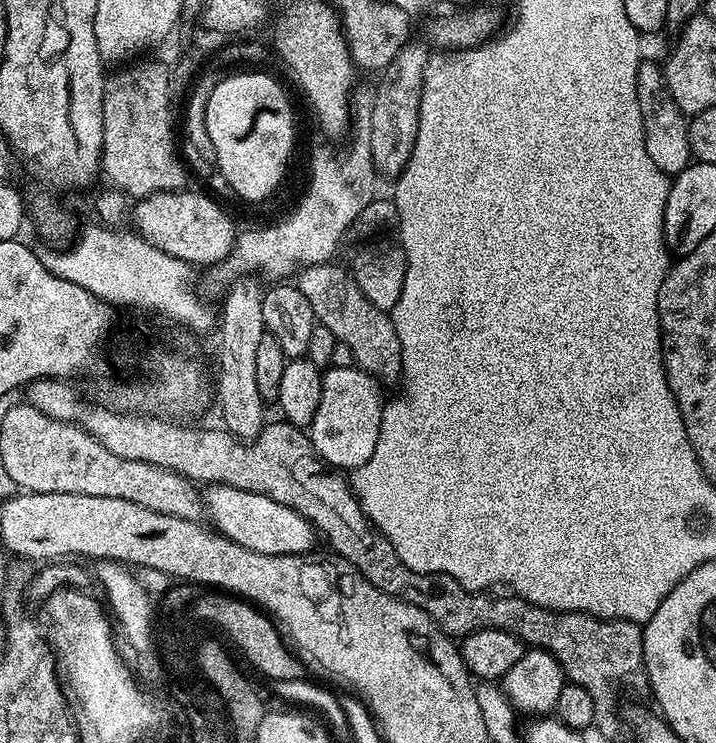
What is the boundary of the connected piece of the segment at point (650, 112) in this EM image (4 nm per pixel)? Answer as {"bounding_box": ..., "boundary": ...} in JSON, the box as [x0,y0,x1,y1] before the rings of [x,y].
{"bounding_box":[636,63,694,178],"boundary":[[[641,63],[636,89],[638,106],[642,110],[646,154],[650,154],[650,159],[654,161],[654,166],[658,166],[658,170],[662,170],[669,178],[675,178],[694,160],[690,150],[686,114],[678,106],[678,102],[674,102],[670,90],[664,85],[664,68],[661,65]]]}

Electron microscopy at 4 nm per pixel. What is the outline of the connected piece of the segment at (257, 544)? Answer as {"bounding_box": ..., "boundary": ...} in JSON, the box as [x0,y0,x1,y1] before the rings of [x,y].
{"bounding_box":[202,484,318,556],"boundary":[[[210,484],[203,489],[202,499],[207,519],[212,519],[211,527],[238,546],[246,546],[246,550],[254,550],[258,554],[270,554],[271,556],[274,554],[303,556],[311,553],[312,543],[318,540],[318,533],[309,520],[302,518],[293,508],[274,502],[274,498],[266,498],[266,494],[254,494],[225,484]]]}

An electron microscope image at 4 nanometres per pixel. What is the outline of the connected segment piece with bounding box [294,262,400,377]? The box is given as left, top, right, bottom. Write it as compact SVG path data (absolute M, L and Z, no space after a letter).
M336 262L310 264L300 269L294 283L306 294L317 321L329 327L343 347L344 344L348 347L349 354L356 359L353 360L355 367L375 377L379 377L380 372L399 373L400 343L392 317L385 309L375 308L362 290L358 290L347 267L339 268Z

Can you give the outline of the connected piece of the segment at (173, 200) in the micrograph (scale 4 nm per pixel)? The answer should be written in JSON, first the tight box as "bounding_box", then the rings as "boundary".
{"bounding_box":[130,192,238,265],"boundary":[[[155,192],[139,197],[135,201],[136,209],[131,209],[130,220],[136,223],[138,235],[158,250],[173,255],[174,258],[193,265],[219,265],[232,253],[236,245],[238,228],[224,212],[216,212],[217,201],[211,195],[203,196],[200,192]]]}

